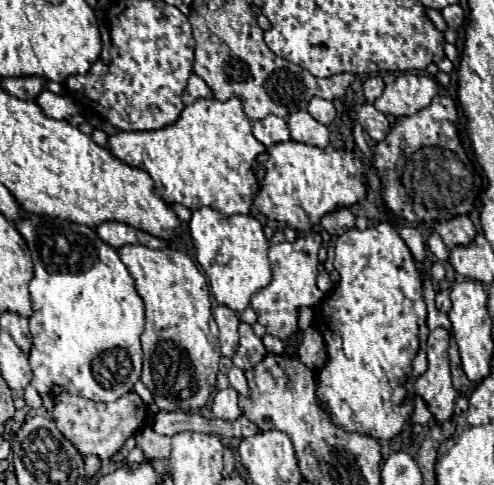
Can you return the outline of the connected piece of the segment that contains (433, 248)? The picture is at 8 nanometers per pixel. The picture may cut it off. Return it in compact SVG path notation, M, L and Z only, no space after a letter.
M436 232L430 234L430 238L428 238L428 248L430 248L430 252L432 252L438 260L446 260L446 258L448 258L448 248L444 246L442 238L440 238Z

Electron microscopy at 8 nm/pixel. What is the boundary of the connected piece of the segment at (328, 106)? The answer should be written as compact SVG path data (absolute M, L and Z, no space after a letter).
M312 98L310 104L308 104L308 112L322 124L330 124L336 116L336 110L334 110L334 104L324 100L324 98Z

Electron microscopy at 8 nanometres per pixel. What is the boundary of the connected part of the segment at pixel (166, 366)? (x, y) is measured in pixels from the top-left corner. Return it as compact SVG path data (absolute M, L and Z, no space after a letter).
M126 244L116 252L128 268L146 310L146 328L140 338L144 350L142 382L152 390L160 410L190 412L202 408L214 392L220 360L218 328L210 312L206 276L188 254L174 246L152 250L142 244Z

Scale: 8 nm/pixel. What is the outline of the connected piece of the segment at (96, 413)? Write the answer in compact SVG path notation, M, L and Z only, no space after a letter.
M62 392L56 396L52 410L52 418L64 438L68 438L82 456L98 456L102 462L108 462L110 456L116 454L122 444L144 426L146 416L148 408L136 392L128 392L116 402L94 402Z

